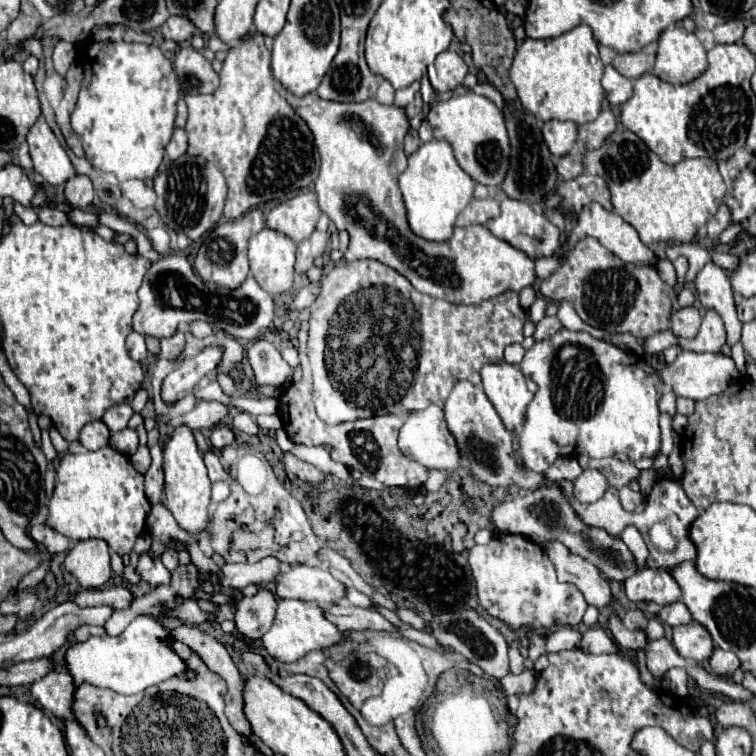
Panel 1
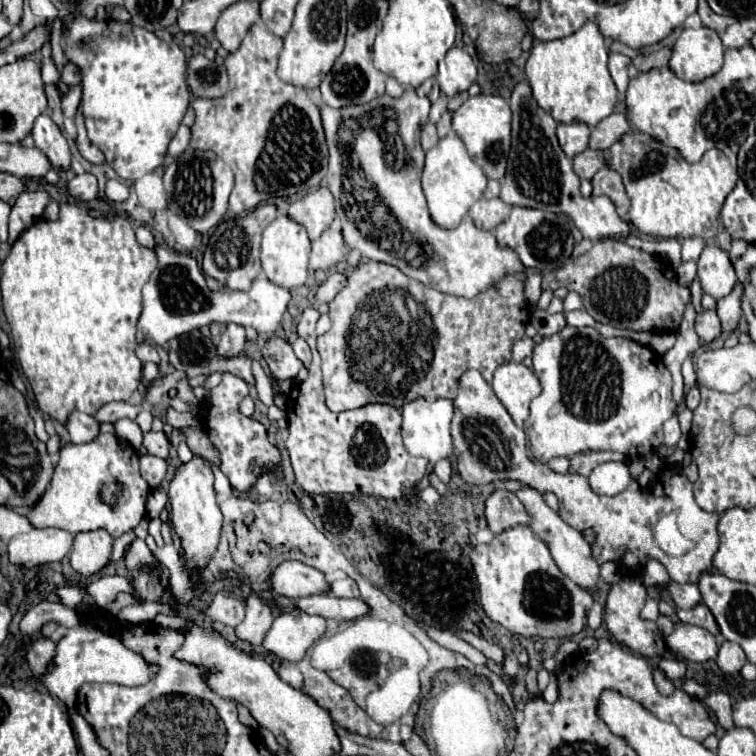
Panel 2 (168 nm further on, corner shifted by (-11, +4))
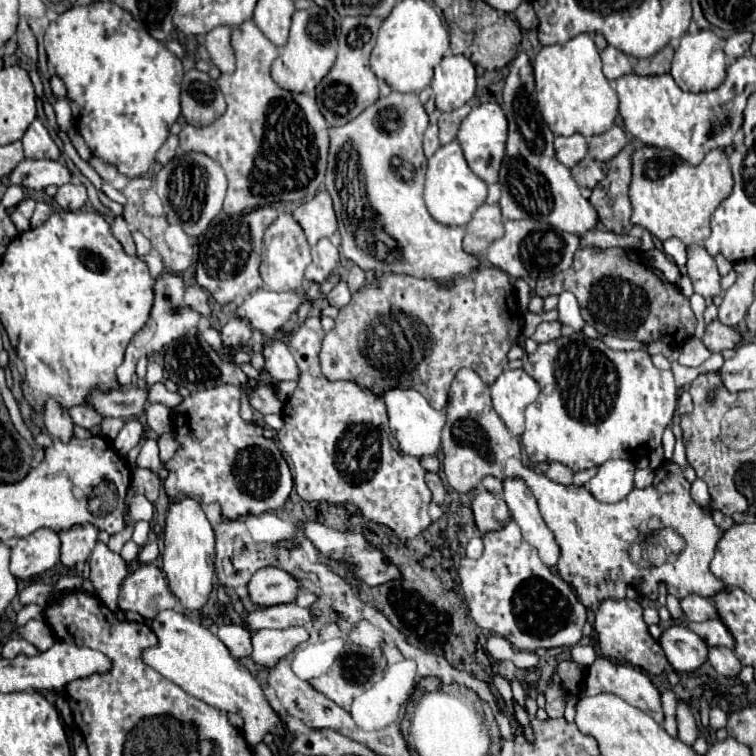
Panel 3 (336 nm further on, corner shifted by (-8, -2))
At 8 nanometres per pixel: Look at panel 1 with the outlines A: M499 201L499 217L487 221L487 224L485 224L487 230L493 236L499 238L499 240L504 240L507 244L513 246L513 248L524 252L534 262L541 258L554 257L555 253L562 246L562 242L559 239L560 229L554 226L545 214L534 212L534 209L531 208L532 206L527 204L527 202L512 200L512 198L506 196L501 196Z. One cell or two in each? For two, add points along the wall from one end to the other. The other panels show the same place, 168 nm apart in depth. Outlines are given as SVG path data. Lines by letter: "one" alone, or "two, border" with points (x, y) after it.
A: one

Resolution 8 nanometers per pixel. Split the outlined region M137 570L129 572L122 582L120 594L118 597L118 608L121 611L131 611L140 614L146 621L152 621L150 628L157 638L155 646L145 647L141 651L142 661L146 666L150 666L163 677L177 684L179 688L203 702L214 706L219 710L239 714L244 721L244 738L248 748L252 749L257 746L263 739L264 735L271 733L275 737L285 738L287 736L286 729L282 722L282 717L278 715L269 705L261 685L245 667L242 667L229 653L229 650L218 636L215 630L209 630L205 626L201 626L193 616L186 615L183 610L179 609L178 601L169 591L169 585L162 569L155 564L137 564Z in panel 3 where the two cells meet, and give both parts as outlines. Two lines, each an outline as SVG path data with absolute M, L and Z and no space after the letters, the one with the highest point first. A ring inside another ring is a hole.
M137 564L137 570L129 572L122 582L118 597L118 608L121 611L131 611L140 614L146 621L153 621L157 614L163 610L179 608L177 599L169 591L169 585L162 569L155 564Z
M176 608L170 610L163 610L157 614L153 619L150 628L157 638L155 646L145 647L141 651L142 661L146 666L150 666L163 677L171 680L171 682L177 684L179 688L203 702L214 706L219 710L239 714L244 721L244 738L248 748L252 749L257 746L263 739L264 735L271 733L275 737L285 738L287 736L286 729L282 722L282 717L278 715L273 708L269 705L268 698L266 698L261 685L245 667L242 667L229 653L229 650L218 636L216 636L215 630L209 630L205 626L201 626L199 622L193 622L197 620L193 616L186 615L183 610Z

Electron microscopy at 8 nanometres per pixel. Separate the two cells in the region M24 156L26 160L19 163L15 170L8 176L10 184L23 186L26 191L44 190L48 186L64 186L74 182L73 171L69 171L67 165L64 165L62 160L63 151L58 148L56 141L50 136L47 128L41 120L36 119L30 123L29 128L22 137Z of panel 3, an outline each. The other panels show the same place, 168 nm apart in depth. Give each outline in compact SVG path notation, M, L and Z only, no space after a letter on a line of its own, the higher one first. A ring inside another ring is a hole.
M36 119L30 123L29 128L22 137L25 159L55 160L63 158L63 151L58 148L56 141L50 136L41 120Z
M31 160L19 163L8 176L10 184L23 186L26 191L44 190L48 186L64 186L74 182L73 171L69 171L63 160Z

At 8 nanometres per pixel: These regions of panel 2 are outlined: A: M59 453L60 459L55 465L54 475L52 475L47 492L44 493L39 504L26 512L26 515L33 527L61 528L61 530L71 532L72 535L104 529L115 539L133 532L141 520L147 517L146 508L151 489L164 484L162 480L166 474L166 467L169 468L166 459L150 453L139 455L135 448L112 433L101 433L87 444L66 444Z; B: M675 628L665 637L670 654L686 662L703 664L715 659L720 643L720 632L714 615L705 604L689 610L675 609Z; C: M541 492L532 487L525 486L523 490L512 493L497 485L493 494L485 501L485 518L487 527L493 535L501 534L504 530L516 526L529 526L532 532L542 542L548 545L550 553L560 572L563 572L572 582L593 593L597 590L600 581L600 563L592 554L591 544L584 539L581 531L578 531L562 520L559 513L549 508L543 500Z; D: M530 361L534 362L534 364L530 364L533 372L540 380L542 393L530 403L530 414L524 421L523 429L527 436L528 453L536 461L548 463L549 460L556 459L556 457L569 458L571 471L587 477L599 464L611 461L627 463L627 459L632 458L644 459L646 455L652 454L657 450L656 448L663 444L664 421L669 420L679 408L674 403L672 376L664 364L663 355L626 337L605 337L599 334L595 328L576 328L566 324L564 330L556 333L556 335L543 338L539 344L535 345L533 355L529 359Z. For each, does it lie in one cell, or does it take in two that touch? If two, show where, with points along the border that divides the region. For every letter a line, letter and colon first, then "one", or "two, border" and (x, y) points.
A: two, border (139, 455), (139, 471), (151, 488)
B: two, border (676, 620), (705, 627), (718, 638)
C: two, border (516, 493), (515, 495), (531, 516), (530, 525)
D: two, border (569, 458), (576, 452), (587, 450), (617, 451), (627, 458)

